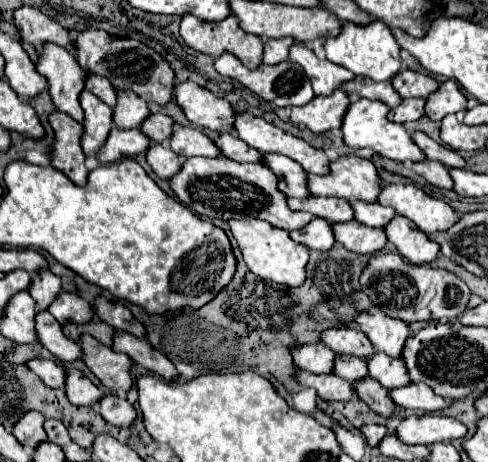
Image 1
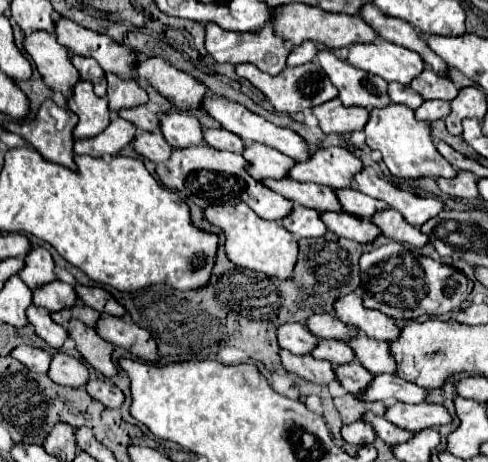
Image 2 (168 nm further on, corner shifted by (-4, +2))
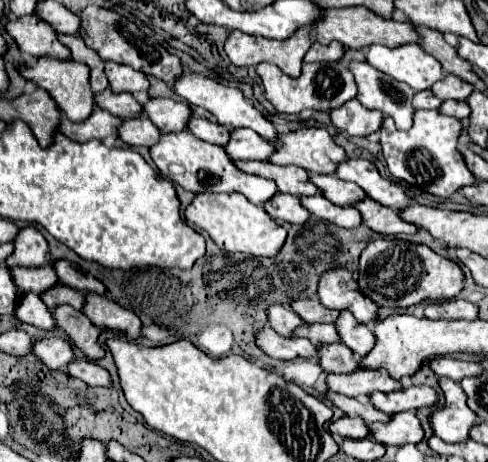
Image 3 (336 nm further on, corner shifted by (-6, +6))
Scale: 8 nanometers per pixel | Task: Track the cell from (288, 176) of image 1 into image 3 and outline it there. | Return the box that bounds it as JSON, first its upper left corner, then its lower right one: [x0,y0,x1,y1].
[224,128,272,160]

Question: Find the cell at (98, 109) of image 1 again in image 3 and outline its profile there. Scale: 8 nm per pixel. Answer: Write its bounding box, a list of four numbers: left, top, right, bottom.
[14,56,94,122]

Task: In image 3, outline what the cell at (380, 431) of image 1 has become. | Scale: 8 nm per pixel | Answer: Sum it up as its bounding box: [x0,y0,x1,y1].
[330,416,368,440]

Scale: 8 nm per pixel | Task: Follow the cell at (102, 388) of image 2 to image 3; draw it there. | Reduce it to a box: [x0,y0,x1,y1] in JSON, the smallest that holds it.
[68,360,110,386]

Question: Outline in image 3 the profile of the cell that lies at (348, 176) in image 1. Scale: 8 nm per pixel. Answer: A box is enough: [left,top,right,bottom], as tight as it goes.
[268,126,346,174]

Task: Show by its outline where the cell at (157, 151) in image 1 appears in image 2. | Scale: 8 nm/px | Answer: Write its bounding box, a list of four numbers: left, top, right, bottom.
[134,132,172,164]

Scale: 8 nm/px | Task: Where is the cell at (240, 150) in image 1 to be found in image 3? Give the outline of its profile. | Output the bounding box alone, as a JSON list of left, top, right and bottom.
[188,116,228,146]

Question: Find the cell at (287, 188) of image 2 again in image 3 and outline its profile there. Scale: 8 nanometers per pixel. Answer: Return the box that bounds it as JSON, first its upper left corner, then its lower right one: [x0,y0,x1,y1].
[234,160,320,196]

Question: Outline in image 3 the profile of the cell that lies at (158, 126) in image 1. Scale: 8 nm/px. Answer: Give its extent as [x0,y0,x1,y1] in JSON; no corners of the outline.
[96,88,142,120]

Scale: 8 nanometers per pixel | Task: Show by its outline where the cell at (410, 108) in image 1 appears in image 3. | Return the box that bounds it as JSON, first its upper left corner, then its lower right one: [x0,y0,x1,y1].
[440,100,470,118]

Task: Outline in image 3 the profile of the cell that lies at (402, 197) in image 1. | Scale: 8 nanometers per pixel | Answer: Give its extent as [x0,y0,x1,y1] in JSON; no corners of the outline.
[336,158,414,210]

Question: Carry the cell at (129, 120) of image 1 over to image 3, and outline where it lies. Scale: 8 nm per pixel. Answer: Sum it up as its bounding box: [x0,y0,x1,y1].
[106,60,150,92]

